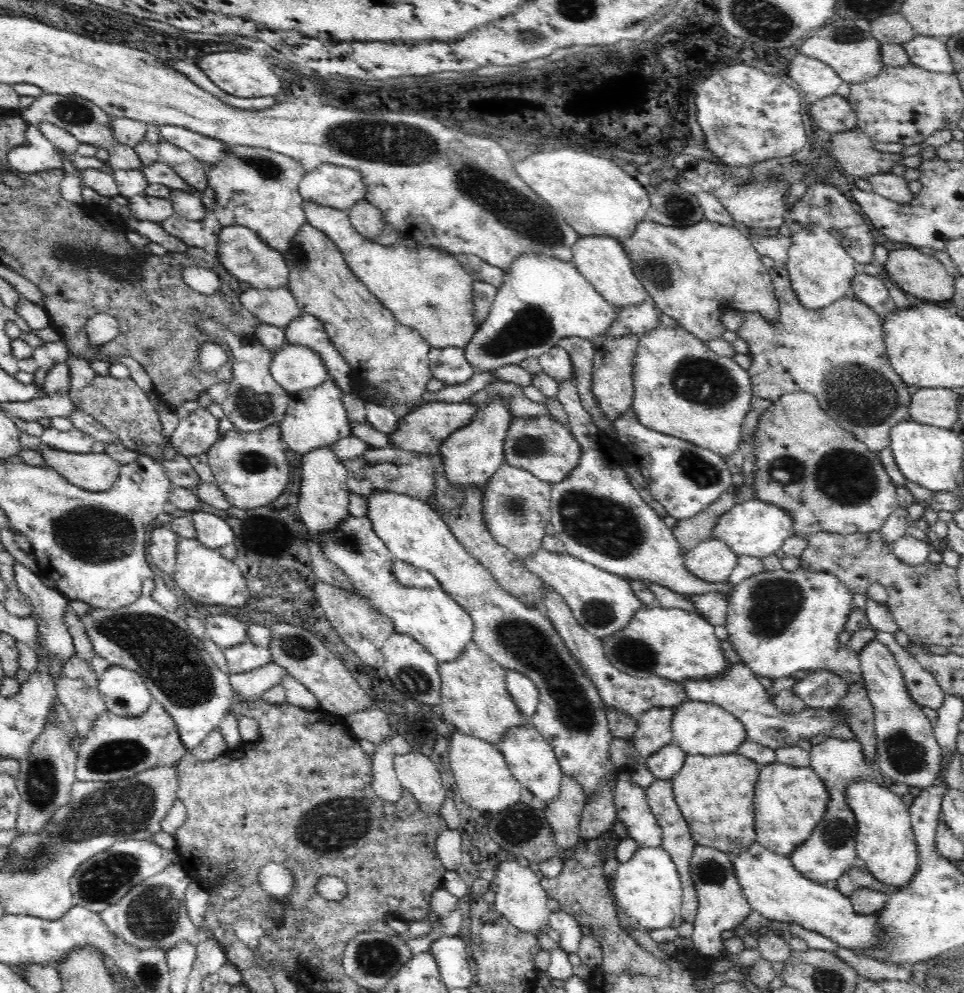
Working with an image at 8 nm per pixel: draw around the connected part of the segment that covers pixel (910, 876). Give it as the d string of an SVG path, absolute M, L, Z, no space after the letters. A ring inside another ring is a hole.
M852 780L846 786L845 797L857 824L857 857L862 858L864 866L886 886L901 890L911 886L919 871L919 855L911 814L902 797L869 780Z

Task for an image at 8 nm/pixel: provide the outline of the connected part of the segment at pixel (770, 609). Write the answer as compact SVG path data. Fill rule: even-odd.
M798 568L796 572L788 572L787 569L763 570L732 588L723 624L728 633L727 641L733 646L740 663L756 678L774 681L792 674L801 675L806 669L815 669L835 672L850 687L855 682L864 683L859 653L847 648L846 644L838 647L837 643L838 634L845 629L846 619L853 611L851 594L847 585L831 573L806 568Z

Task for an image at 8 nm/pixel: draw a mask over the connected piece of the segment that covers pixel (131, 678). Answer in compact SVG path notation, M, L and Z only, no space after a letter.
M120 665L108 667L100 676L99 691L107 711L122 717L140 716L155 700L143 678Z

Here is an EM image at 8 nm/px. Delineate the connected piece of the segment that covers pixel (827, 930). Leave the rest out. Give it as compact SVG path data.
M756 840L747 850L739 854L727 853L735 864L736 879L743 888L744 897L753 911L757 911L771 921L777 920L783 925L799 924L806 930L820 932L831 940L838 942L840 947L857 951L876 951L881 942L880 916L857 914L850 899L839 890L816 884L802 877L794 869L789 856L778 855L769 851Z

